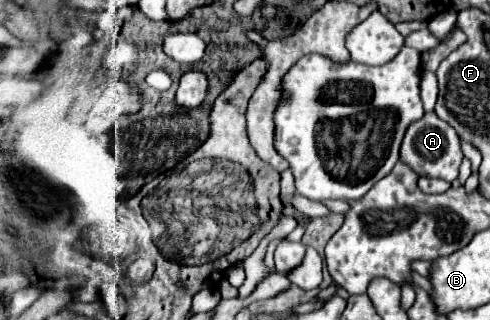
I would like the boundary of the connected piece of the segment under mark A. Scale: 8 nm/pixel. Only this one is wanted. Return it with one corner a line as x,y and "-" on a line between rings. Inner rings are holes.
427,112
421,120
409,126
401,144
401,162
407,164
415,174
453,182
459,176
461,160
463,160
461,140
457,132
447,122
437,118
435,112

